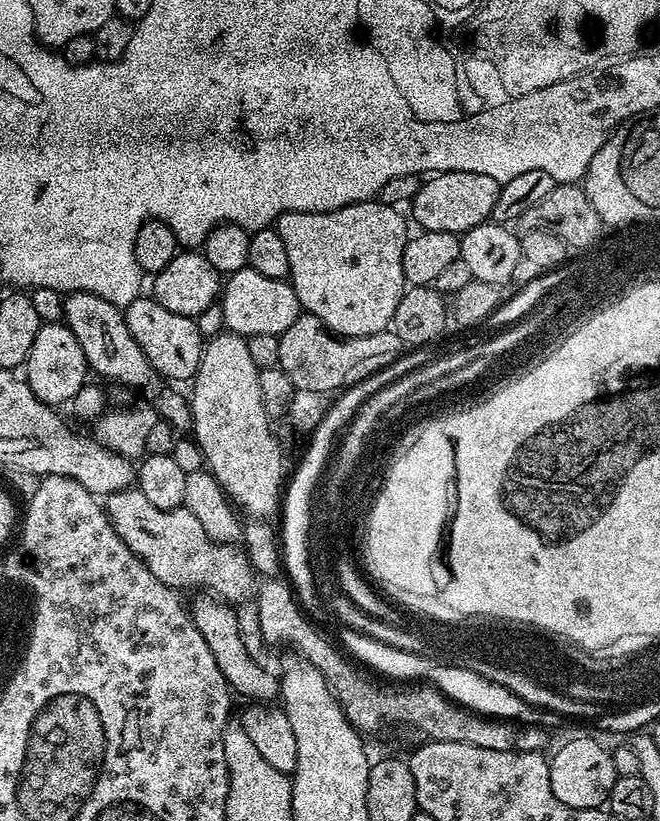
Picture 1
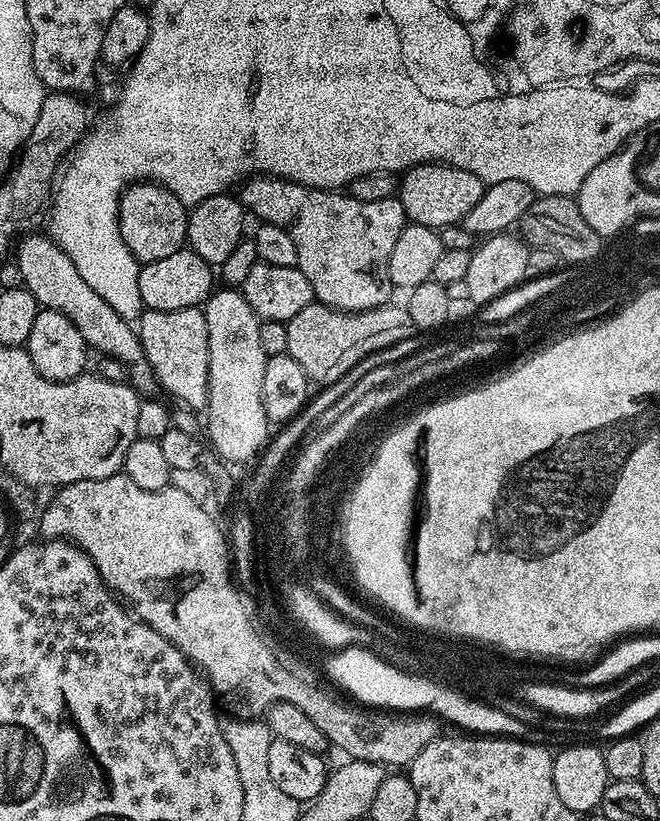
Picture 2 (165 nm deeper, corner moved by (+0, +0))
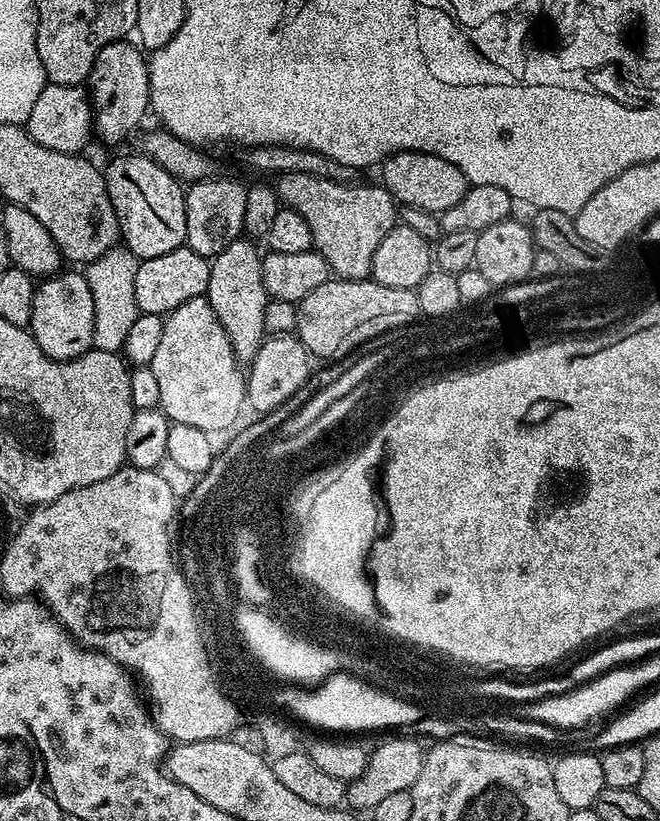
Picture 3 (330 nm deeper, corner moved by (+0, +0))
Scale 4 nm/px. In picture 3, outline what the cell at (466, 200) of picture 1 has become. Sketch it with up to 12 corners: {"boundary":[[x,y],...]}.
{"boundary":[[425,152],[383,161],[382,187],[405,208],[437,214],[470,186],[462,170]]}

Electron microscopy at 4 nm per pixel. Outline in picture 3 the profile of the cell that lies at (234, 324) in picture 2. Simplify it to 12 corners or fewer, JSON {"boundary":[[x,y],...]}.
{"boundary":[[251,239],[211,257],[206,293],[236,359],[266,338],[270,299]]}

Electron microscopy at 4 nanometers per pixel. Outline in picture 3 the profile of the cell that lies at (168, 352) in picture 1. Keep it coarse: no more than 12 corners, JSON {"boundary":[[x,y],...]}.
{"boundary":[[207,295],[164,317],[150,367],[173,424],[227,433],[246,372]]}

